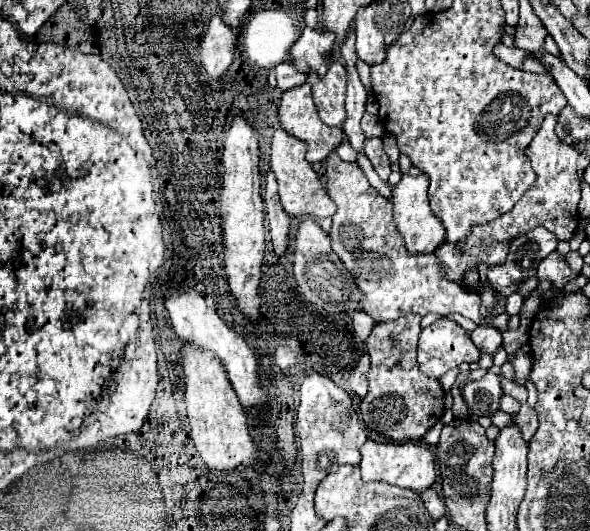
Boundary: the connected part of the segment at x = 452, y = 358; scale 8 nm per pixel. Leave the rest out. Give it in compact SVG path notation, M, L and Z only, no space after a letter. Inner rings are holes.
M440 318L420 332L418 366L426 376L440 378L462 362L476 362L478 356L466 330L448 318Z

